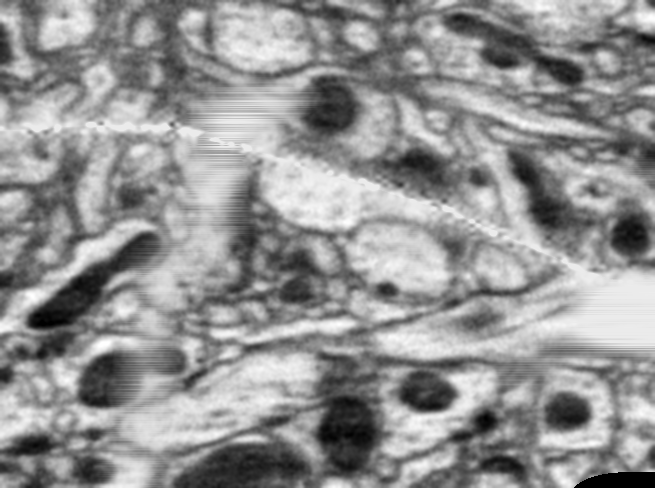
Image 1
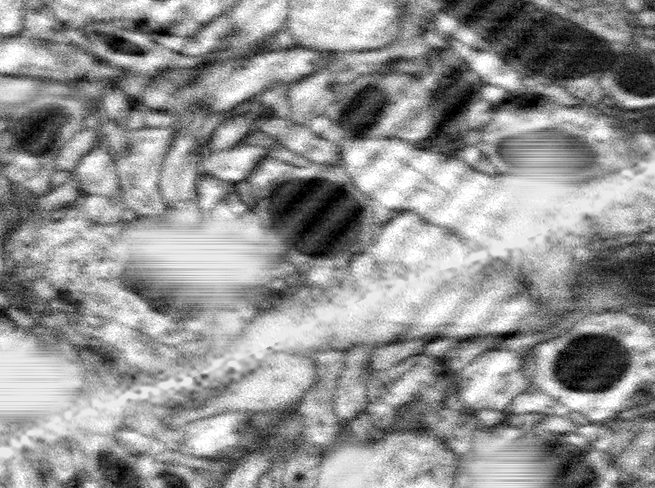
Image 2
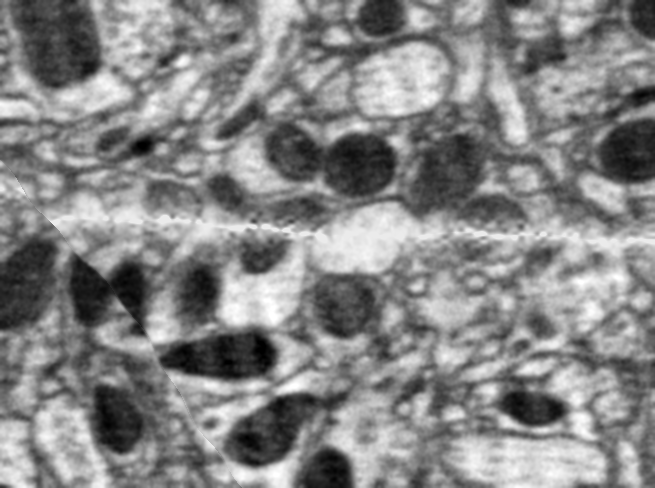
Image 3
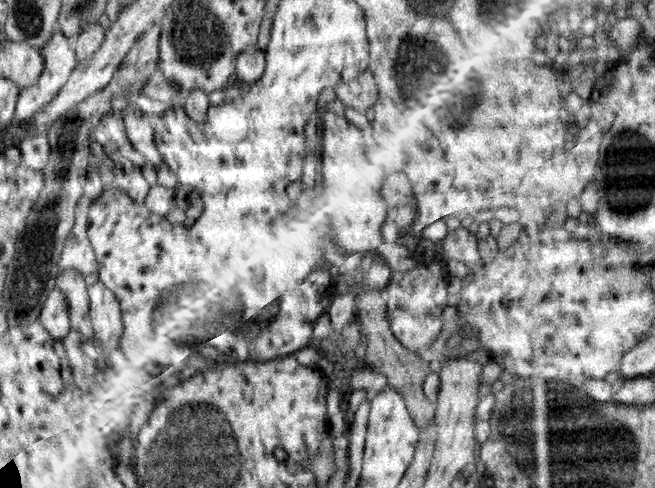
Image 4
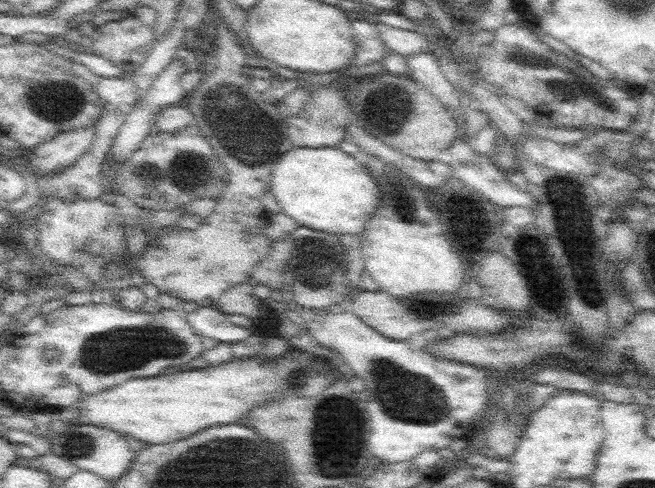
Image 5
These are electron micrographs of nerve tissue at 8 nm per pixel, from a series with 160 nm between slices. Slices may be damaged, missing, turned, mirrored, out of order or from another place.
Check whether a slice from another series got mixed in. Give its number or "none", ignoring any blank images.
4

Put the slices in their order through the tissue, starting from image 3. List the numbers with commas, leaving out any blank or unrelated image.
3, 5, 1, 2

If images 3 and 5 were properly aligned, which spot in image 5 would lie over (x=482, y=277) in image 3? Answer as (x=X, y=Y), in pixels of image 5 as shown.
(x=182, y=224)

